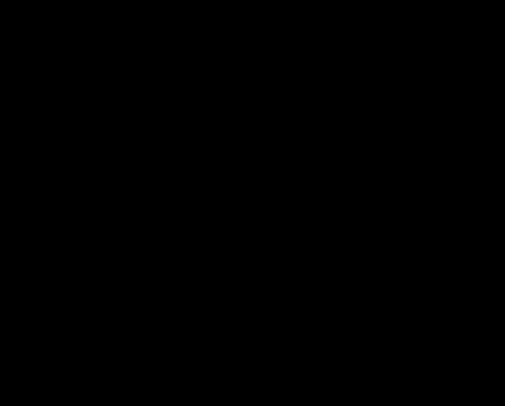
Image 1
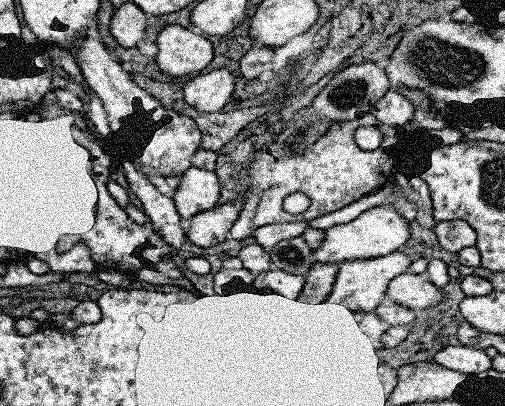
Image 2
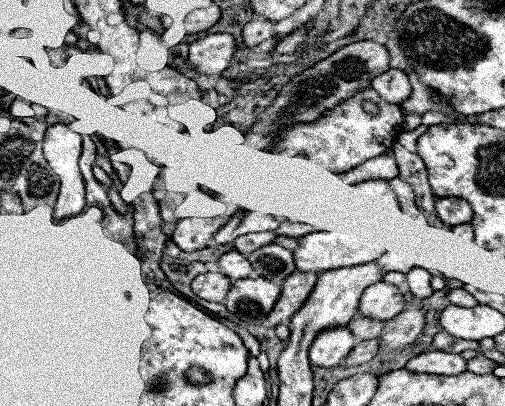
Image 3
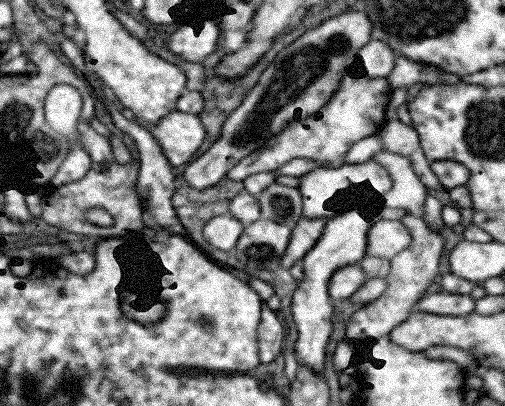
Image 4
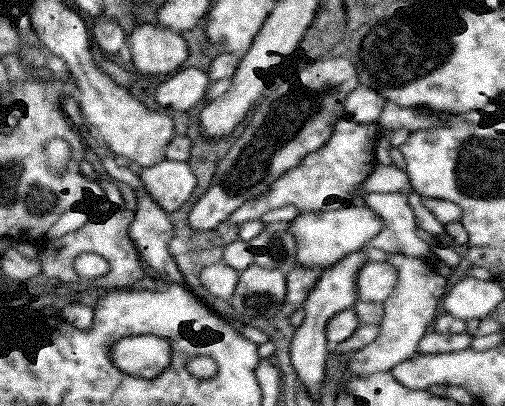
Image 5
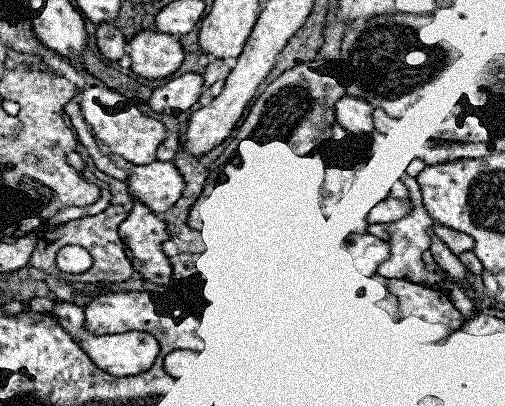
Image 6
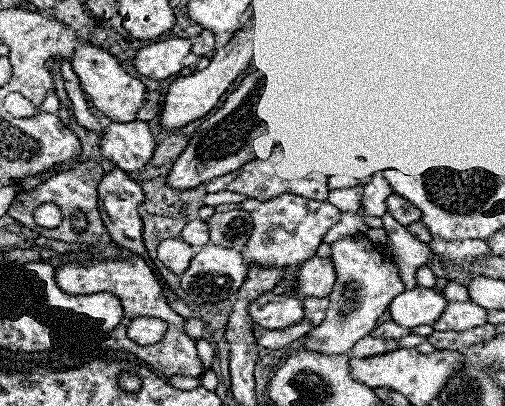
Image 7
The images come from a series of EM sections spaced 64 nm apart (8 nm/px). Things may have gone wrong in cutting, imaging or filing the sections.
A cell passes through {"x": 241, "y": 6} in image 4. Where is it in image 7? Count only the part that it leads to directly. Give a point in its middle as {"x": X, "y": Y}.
{"x": 206, "y": 42}

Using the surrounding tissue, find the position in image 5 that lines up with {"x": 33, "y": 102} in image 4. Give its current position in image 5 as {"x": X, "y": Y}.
{"x": 26, "y": 154}

